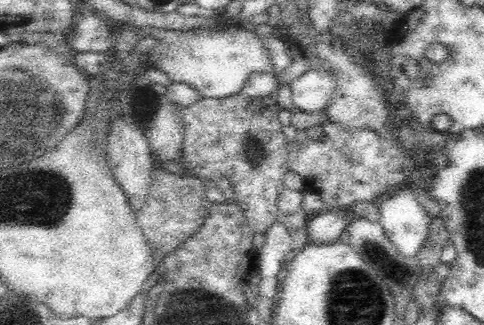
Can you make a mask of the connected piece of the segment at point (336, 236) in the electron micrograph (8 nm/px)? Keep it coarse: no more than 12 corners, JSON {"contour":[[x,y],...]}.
{"contour":[[323,209],[308,218],[307,234],[313,244],[340,239],[349,215]]}

